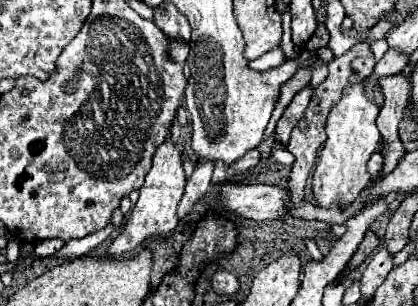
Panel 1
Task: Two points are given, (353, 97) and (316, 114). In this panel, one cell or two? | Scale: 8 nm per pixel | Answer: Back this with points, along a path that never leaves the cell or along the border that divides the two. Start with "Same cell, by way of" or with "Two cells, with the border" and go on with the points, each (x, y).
Two cells, with the border (323, 147), (327, 138), (325, 123), (330, 115), (330, 110), (343, 98), (344, 90), (347, 87), (364, 83)

